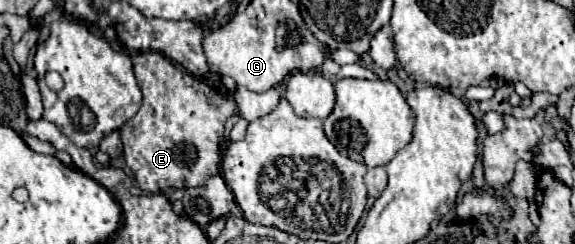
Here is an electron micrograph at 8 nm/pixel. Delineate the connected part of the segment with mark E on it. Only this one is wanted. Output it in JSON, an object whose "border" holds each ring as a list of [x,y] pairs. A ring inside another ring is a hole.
{"border":[[[142,52],[132,58],[132,64],[142,90],[142,106],[120,132],[124,160],[138,188],[156,194],[166,188],[206,186],[206,180],[218,172],[224,124],[238,112],[236,100],[196,80],[160,52]]]}

